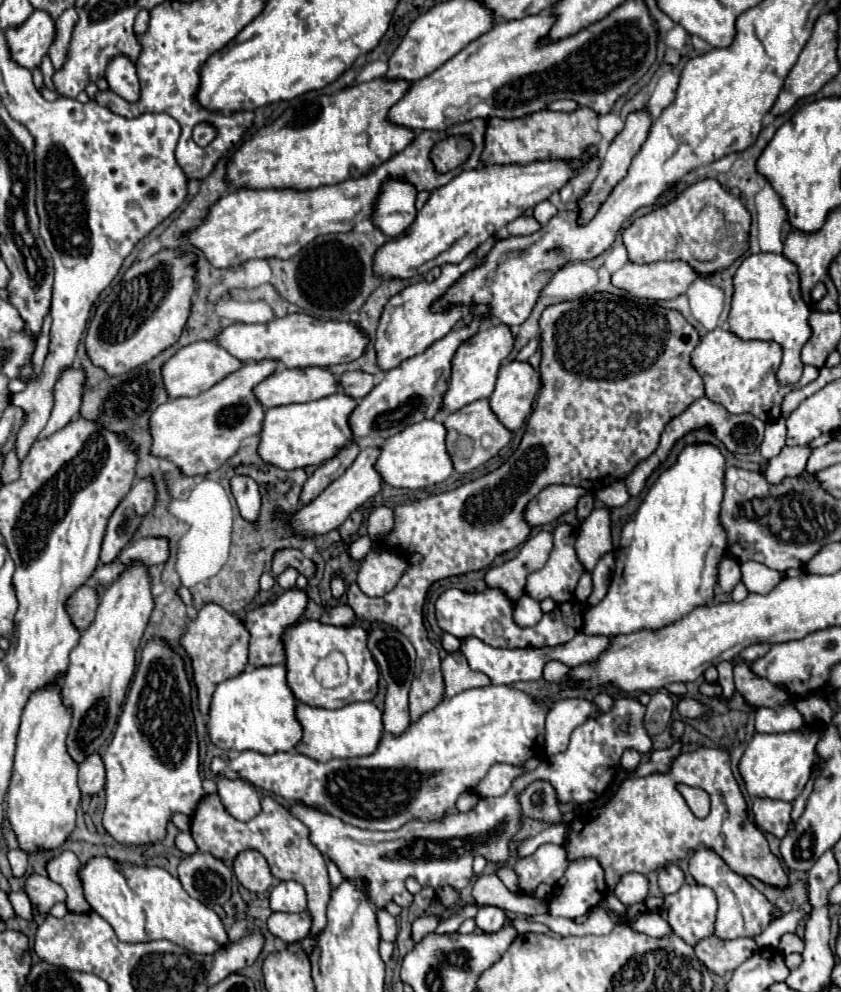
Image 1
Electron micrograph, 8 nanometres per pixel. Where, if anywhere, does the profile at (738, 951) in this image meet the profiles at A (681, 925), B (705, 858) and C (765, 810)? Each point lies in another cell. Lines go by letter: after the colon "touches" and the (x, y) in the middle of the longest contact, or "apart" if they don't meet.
A: touches (703, 938)
B: touches (732, 939)
C: apart

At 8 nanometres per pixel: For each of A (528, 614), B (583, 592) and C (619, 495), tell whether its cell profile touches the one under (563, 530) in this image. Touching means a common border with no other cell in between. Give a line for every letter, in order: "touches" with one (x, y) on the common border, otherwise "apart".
A: touches (532, 597)
B: touches (577, 584)
C: apart

